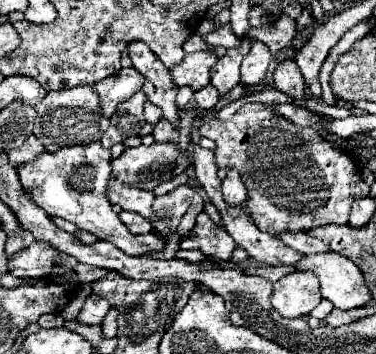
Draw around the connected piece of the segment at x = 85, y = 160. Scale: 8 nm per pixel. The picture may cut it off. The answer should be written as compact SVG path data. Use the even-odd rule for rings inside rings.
M88 143L88 145L72 145L62 147L56 153L42 153L30 163L18 165L18 175L22 187L32 195L34 203L44 209L48 215L62 217L82 231L88 231L96 235L100 241L108 241L122 249L126 255L142 257L148 253L160 253L164 251L166 243L154 235L132 235L126 225L120 221L120 217L112 211L110 201L106 201L106 185L110 177L110 151L102 149L100 143Z

